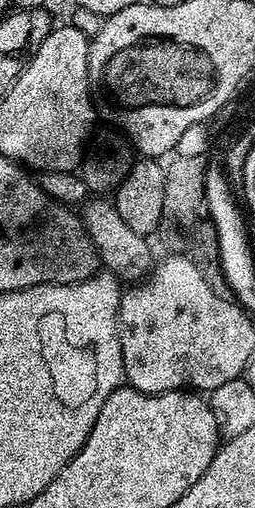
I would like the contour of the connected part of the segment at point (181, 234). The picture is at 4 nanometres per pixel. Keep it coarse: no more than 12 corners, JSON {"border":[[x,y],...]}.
{"border":[[175,156],[157,238],[193,260],[221,300],[226,282],[207,199],[208,159]]}

